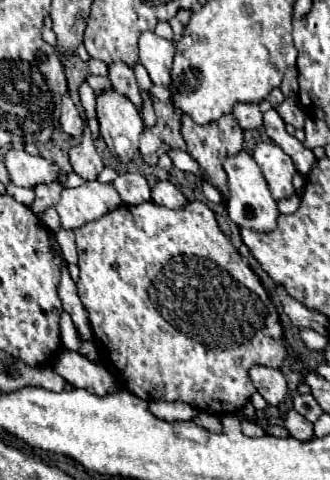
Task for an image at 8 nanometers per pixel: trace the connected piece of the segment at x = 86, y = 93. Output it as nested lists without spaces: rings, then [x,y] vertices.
[[[83,83],[81,89],[79,89],[79,95],[81,95],[83,107],[85,107],[86,119],[89,120],[95,115],[95,95],[93,95],[93,89],[87,83]]]

